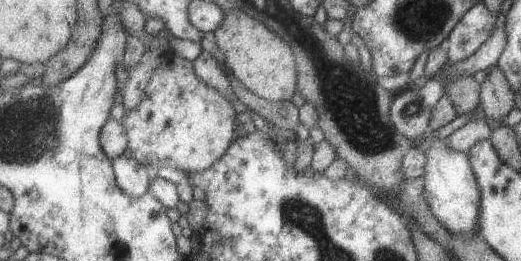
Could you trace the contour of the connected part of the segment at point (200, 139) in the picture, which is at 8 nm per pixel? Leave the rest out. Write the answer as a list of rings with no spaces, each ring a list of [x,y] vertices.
[[[171,49],[163,57],[163,63],[159,65],[159,69],[155,71],[141,105],[135,111],[125,111],[121,120],[127,127],[129,148],[137,161],[159,169],[175,167],[186,173],[189,171],[195,173],[195,171],[205,171],[213,167],[227,153],[227,149],[235,141],[237,117],[238,113],[231,101],[221,91],[201,81],[194,61],[176,55]]]

